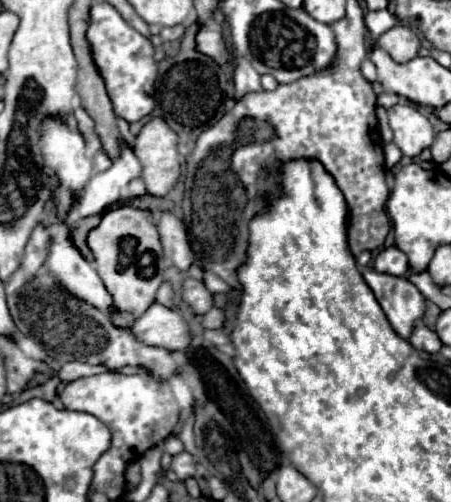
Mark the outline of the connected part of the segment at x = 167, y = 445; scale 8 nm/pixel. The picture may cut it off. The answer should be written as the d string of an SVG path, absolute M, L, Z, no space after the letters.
M169 436L169 438L165 438L163 442L161 442L161 450L163 452L167 452L167 454L179 454L181 450L183 450L183 442L177 438L177 436Z

